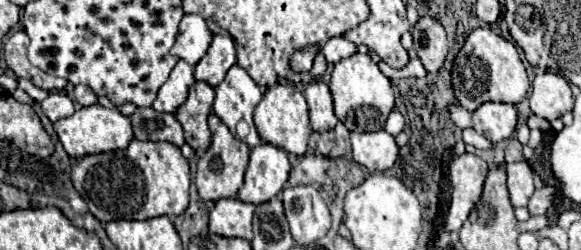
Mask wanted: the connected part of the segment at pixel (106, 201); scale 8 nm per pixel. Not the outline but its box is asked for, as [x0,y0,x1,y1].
[70,139,190,223]

